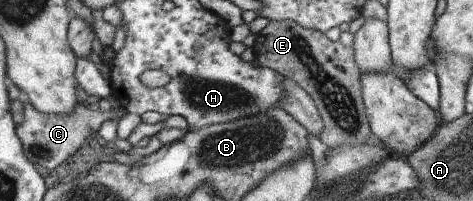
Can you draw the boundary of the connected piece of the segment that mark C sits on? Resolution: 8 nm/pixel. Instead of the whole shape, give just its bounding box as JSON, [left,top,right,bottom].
[16,96,122,170]

